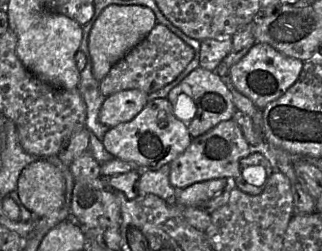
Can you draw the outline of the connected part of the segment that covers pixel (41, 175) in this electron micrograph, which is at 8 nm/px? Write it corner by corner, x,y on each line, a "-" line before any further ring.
37,158
22,170
16,190
32,216
45,216
65,201
64,176
47,158

